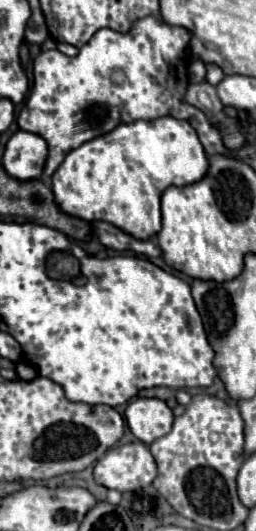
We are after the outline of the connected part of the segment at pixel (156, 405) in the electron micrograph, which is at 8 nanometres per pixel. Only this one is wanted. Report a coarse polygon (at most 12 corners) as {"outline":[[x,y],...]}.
{"outline":[[159,398],[127,404],[125,422],[151,444],[171,430],[173,412]]}

